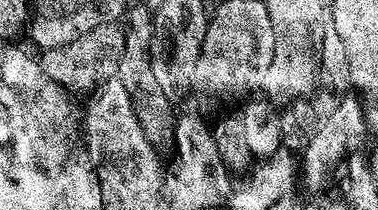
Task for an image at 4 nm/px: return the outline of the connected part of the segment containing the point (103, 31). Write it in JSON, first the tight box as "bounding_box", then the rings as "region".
{"bounding_box":[40,23,125,97],"region":[[[111,23],[102,25],[96,31],[89,32],[88,35],[81,36],[70,44],[45,50],[40,60],[45,74],[62,89],[71,96],[86,97],[117,78],[125,46],[125,30],[119,24]]]}

